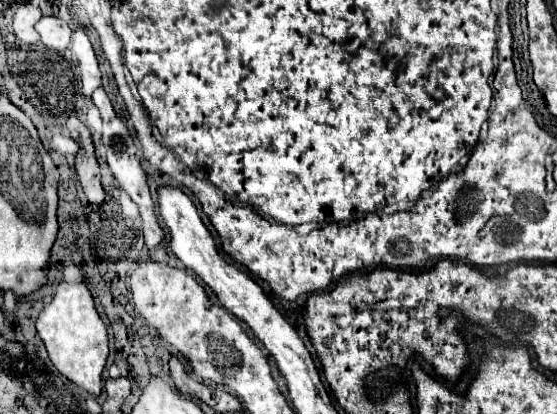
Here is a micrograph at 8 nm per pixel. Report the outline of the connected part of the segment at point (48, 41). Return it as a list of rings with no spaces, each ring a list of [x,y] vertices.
[[[43,17],[37,23],[37,31],[41,35],[41,43],[55,51],[67,49],[71,41],[71,33],[73,33],[71,27],[59,17]]]

